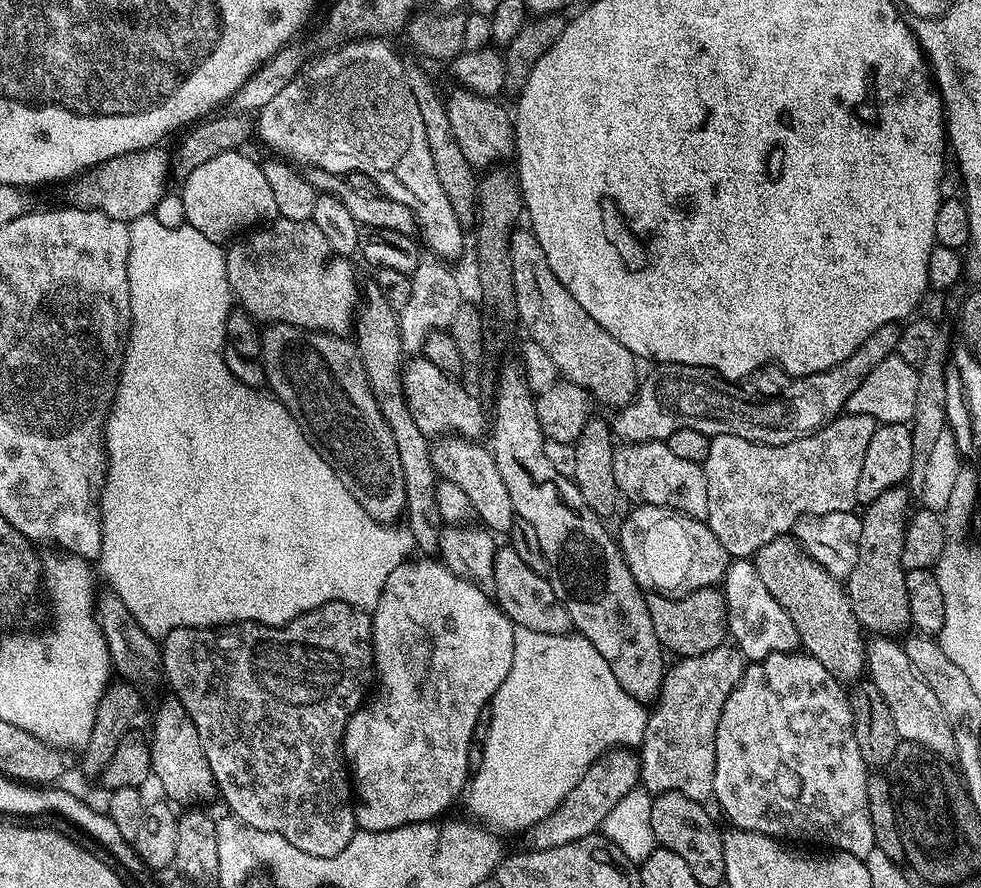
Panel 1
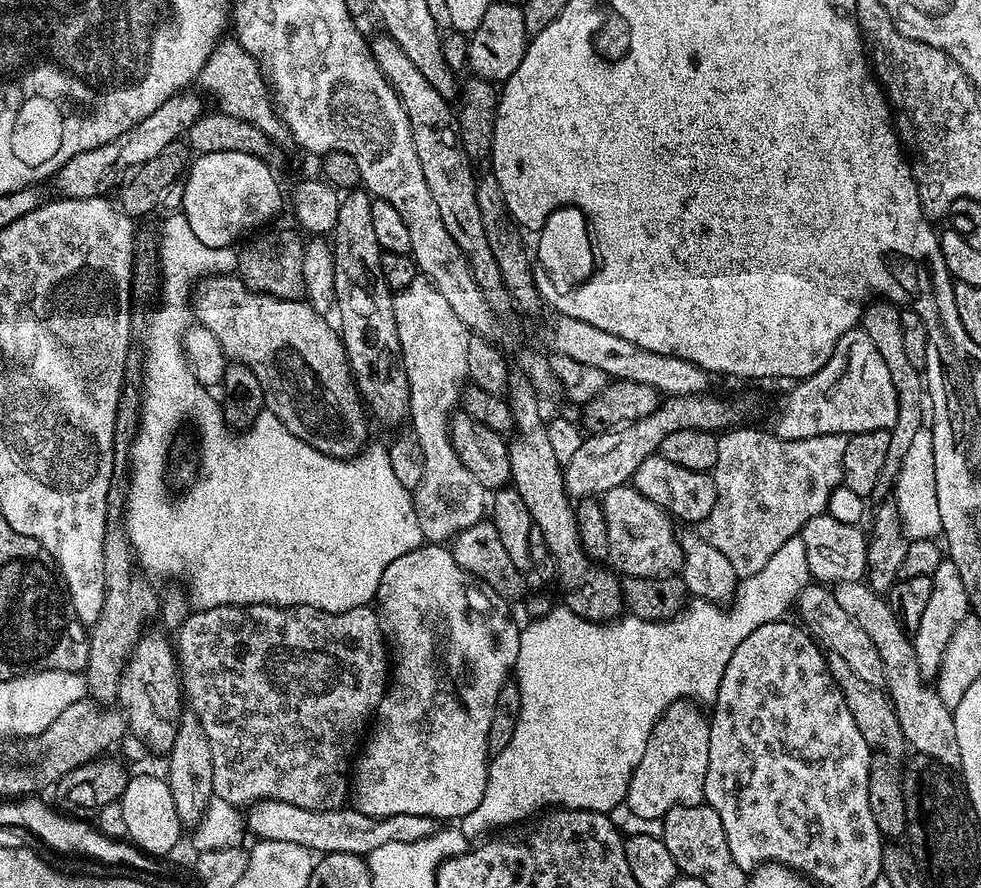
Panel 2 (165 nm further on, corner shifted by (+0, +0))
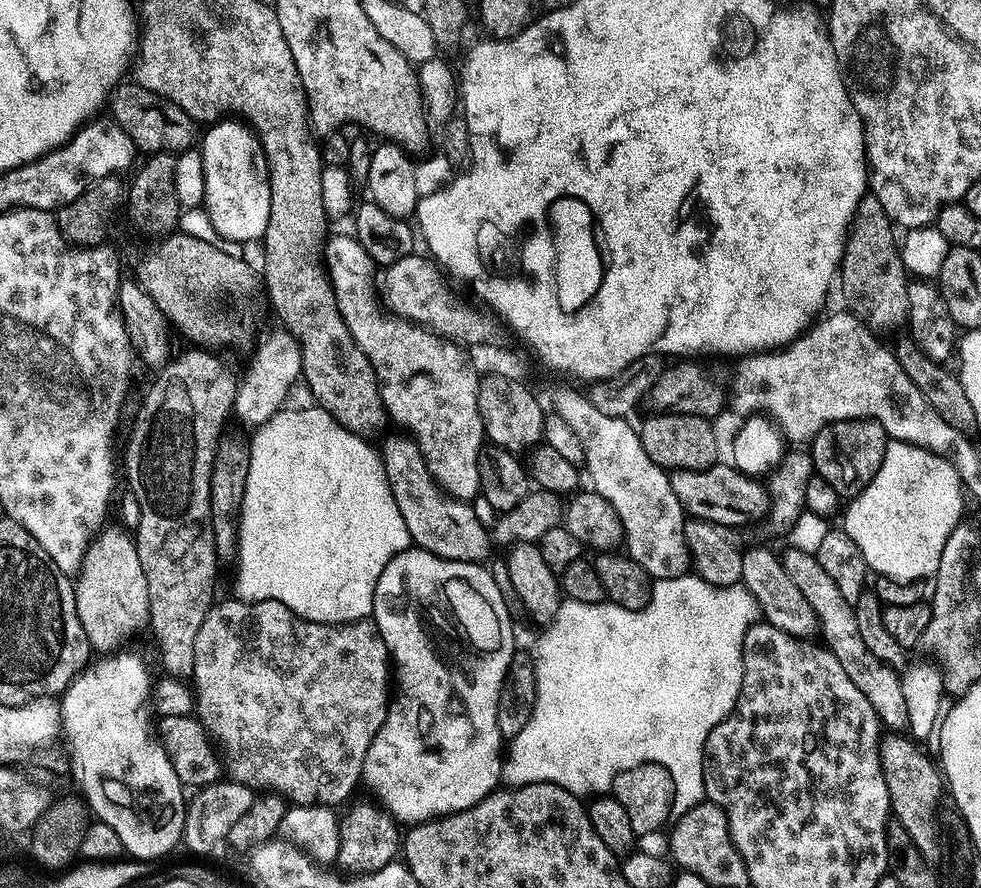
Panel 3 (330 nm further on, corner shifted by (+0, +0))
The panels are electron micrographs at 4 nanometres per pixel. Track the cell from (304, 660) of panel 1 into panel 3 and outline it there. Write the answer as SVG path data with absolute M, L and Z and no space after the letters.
M221 599L213 603L212 608L206 614L206 622L202 622L202 627L198 630L198 638L194 641L194 670L190 677L194 685L195 715L203 724L204 731L218 745L223 771L237 784L245 784L247 788L253 790L264 788L260 790L283 796L285 801L293 805L337 806L336 804L342 803L355 790L356 784L358 788L361 783L366 762L366 750L370 750L370 742L374 742L374 734L378 734L388 713L390 657L386 650L386 642L382 642L382 634L375 620L369 618L355 620L349 624L323 624L304 620L286 606L282 606L282 602L231 599L224 601Z

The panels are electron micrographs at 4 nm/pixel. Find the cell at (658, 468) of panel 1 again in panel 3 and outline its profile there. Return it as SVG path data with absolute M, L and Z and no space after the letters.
M717 462L706 470L675 470L669 475L668 481L689 517L739 529L740 524L760 517L763 519L767 515L770 501L765 485L759 479L740 472L731 463Z

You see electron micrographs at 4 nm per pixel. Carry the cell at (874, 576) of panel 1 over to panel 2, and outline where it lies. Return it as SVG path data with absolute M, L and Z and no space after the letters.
M875 301L869 303L861 316L860 326L878 350L886 370L889 371L890 380L894 385L895 398L898 400L898 413L895 424L889 429L890 443L886 450L882 471L876 483L875 495L880 498L893 491L897 475L901 470L902 461L910 450L911 443L923 433L926 424L926 386L921 371L912 366L910 358L906 355L906 346L903 345L902 328L900 320L901 311L887 301Z

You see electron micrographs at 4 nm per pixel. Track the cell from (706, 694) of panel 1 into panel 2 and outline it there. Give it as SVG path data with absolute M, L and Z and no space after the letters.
M676 700L658 718L646 742L646 754L642 754L628 783L626 808L629 808L632 816L647 820L663 820L666 813L674 810L674 806L698 806L705 803L706 766L710 758L710 730L708 729L710 720L699 710L701 711L693 701Z

